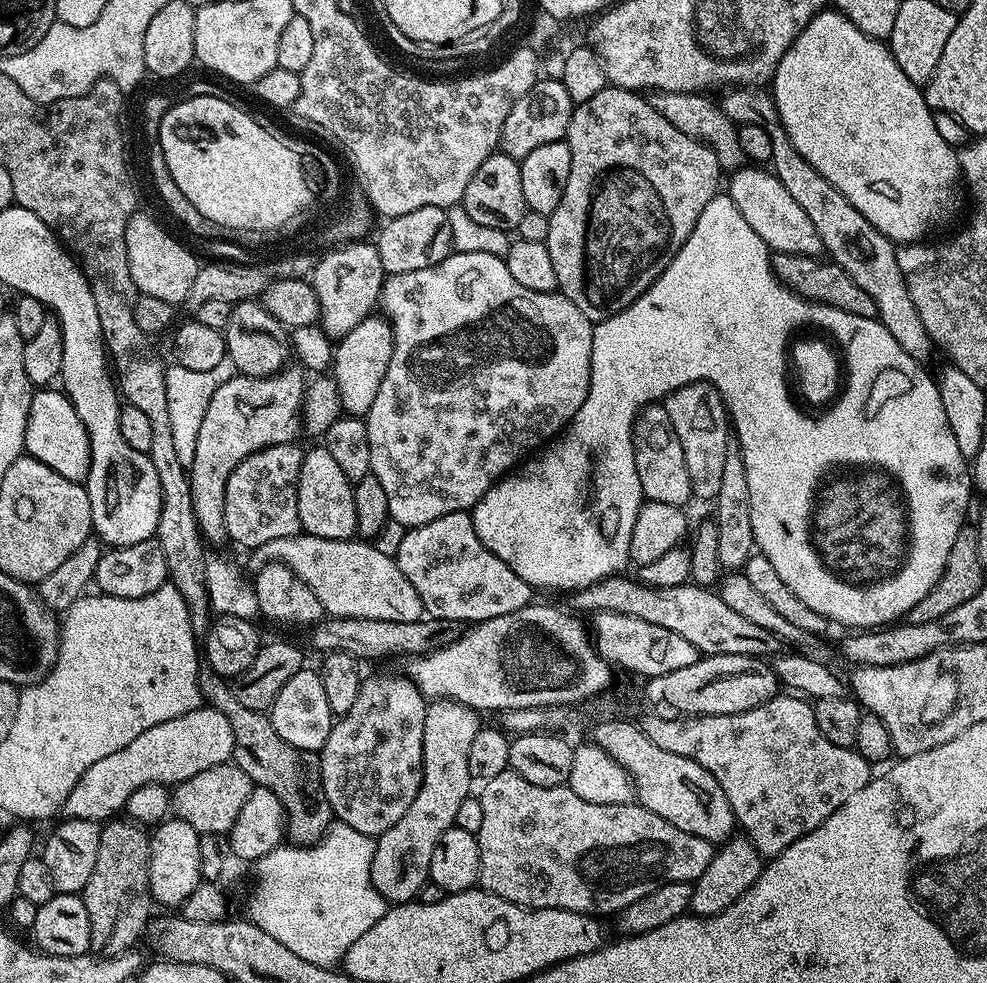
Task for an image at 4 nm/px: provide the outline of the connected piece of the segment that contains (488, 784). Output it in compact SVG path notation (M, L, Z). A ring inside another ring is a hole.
M511 770L497 774L494 778L483 781L482 790L478 795L482 802L482 830L476 832L478 854L480 855L479 887L485 892L493 892L498 898L506 898L506 902L517 904L523 908L561 908L571 912L583 912L585 916L597 918L611 917L613 914L623 912L630 902L638 902L638 898L646 898L654 890L666 886L670 882L694 882L710 866L714 846L706 838L698 838L694 834L686 834L686 830L678 830L666 818L658 818L650 810L643 808L638 802L630 804L599 804L586 802L574 794L567 786L562 788L547 788L546 786L533 786L522 778L522 774Z

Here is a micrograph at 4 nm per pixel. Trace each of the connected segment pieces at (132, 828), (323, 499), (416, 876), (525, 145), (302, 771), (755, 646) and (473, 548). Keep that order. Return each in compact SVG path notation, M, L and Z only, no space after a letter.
M113 818L100 829L98 842L98 862L94 862L94 874L90 874L90 882L86 882L83 890L86 914L90 914L91 951L101 956L117 956L129 951L139 936L145 935L149 920L153 919L154 901L150 890L150 843L149 833L145 825L127 818Z
M323 446L308 448L304 453L302 474L298 476L298 516L301 529L309 536L350 540L357 535L358 510L354 502L353 481L342 474L330 450Z
M432 700L426 710L426 726L422 726L422 766L424 777L422 786L418 786L418 795L410 805L410 810L390 826L380 836L375 837L376 849L372 859L372 885L382 894L389 905L406 904L415 901L424 885L429 883L430 858L434 858L434 846L446 830L454 827L458 810L462 802L473 791L474 781L470 774L470 745L474 743L474 734L482 727L481 713L457 700Z
M541 78L536 85L514 106L510 106L510 114L506 114L506 122L502 126L499 151L505 152L510 158L524 160L526 154L538 150L538 146L546 146L546 142L558 142L568 135L573 102L570 94L566 94L566 86L558 78Z
M207 666L200 669L200 694L205 705L217 708L226 714L226 718L230 718L236 742L236 749L232 752L235 765L249 775L253 785L269 788L278 794L278 800L284 807L287 839L296 846L319 842L334 823L332 807L326 798L320 773L319 755L298 750L290 746L290 742L278 738L278 730L274 730L271 715L242 706L242 702L232 695L229 681Z
M617 574L607 576L605 580L599 580L585 588L578 588L571 593L571 607L581 608L589 614L617 612L642 618L642 622L654 622L654 626L662 626L681 638L686 638L686 642L693 643L705 656L742 654L768 658L781 651L782 642L777 636L730 610L730 606L722 602L719 591L711 587L687 582L682 585L653 588L641 583L639 579L632 576L631 578L628 574Z
M468 512L442 514L434 522L407 529L394 559L410 586L418 590L425 613L433 620L479 622L522 610L534 600L533 588L498 554L482 546Z

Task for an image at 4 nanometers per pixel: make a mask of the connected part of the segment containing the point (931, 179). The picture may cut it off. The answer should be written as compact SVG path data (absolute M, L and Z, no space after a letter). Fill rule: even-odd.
M822 10L804 27L802 34L798 34L798 38L790 46L790 50L786 50L782 62L778 62L778 70L770 81L770 91L773 100L776 101L780 124L786 130L786 134L790 134L790 142L794 142L798 154L802 154L802 158L806 158L806 162L810 162L810 166L814 166L814 170L818 170L818 174L826 178L826 182L833 184L847 198L850 206L854 206L854 210L858 210L862 218L866 218L866 222L870 222L870 226L877 228L887 240L900 246L923 241L927 237L924 235L932 228L932 216L955 206L956 191L959 188L961 191L962 188L960 158L957 149L938 134L934 113L924 100L921 85L910 82L910 78L902 74L902 66L894 62L892 49L885 41L876 40L870 34L862 34L862 30L858 30L858 26L854 26L854 22L850 22L850 18L846 18L841 12Z

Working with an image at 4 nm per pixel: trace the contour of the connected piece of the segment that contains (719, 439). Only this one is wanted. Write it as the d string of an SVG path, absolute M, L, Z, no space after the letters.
M687 384L664 397L662 403L666 414L670 414L670 423L674 426L674 434L678 434L678 442L682 442L682 454L686 454L686 470L690 470L693 497L697 501L715 501L718 490L721 489L726 440L730 433L724 399L712 384Z

